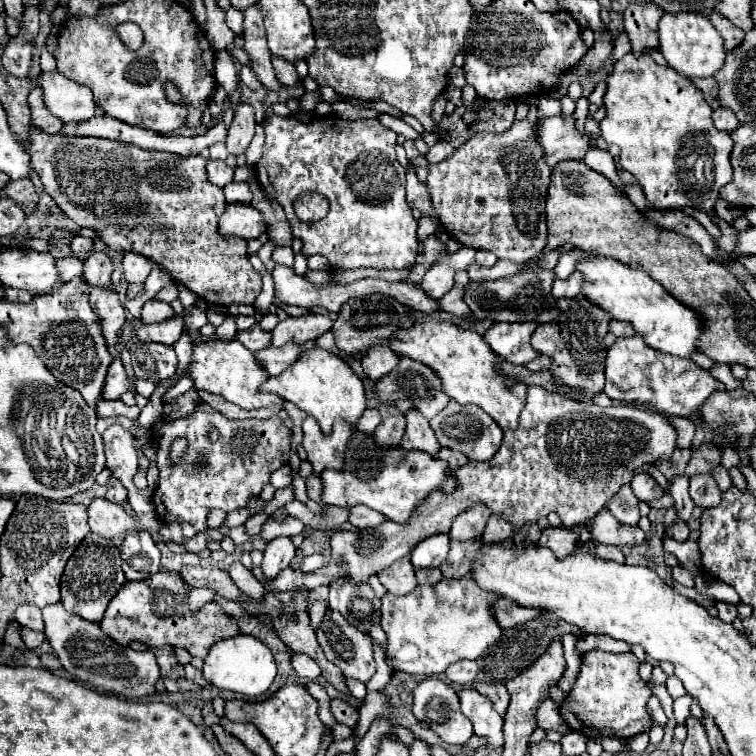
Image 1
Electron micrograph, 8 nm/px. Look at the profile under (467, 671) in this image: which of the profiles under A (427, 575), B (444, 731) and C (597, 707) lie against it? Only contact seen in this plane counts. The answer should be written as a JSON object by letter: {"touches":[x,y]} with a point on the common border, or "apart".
{"A":"apart","B":{"touches":[450,682]},"C":"apart"}

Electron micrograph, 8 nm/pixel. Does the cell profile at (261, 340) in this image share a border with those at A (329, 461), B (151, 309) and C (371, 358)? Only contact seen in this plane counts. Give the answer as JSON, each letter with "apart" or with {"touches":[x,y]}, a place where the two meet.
{"A":"apart","B":"apart","C":"apart"}

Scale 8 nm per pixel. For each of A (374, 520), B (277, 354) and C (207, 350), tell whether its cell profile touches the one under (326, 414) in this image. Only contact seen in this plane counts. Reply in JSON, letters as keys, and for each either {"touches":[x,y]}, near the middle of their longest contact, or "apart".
{"A":"apart","B":{"touches":[293,362]},"C":{"touches":[271,392]}}

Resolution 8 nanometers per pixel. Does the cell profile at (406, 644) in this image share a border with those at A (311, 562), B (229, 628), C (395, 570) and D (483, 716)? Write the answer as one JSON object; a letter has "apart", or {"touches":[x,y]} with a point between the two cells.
{"A":"apart","B":"apart","C":{"touches":[403,595]},"D":"apart"}

